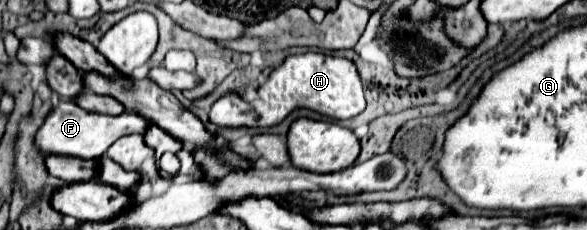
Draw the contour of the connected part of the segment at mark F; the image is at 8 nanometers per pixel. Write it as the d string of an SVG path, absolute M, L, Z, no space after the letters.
M61 100L57 106L51 108L43 126L37 130L35 146L43 156L55 154L55 156L75 156L75 158L91 160L91 158L103 156L107 148L121 136L133 134L133 132L143 134L145 128L147 128L147 120L135 112L125 112L121 116L105 116L105 114L87 112L71 100L67 102Z

